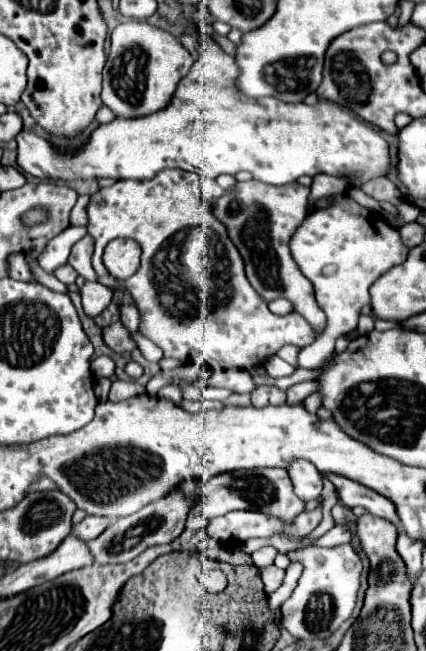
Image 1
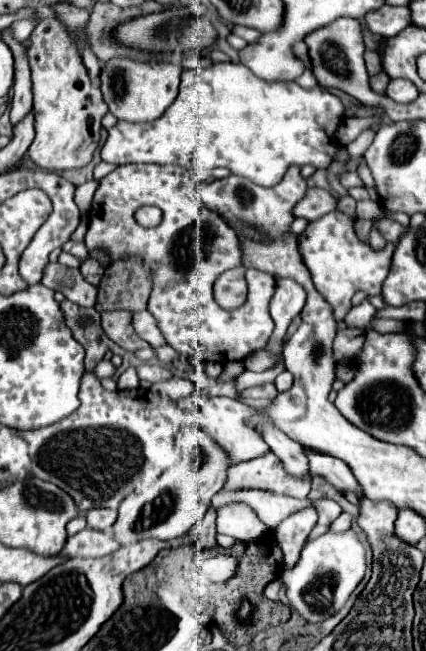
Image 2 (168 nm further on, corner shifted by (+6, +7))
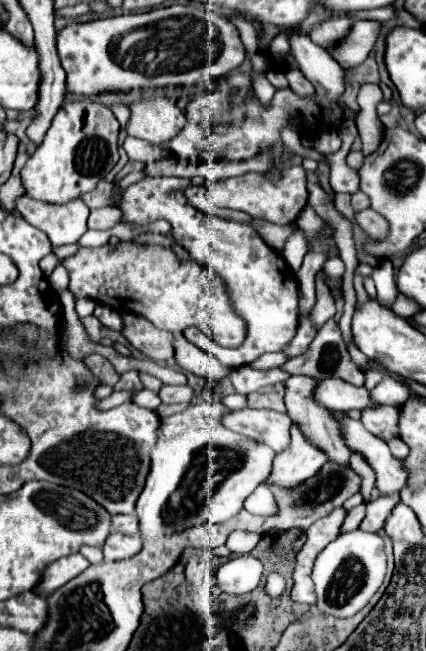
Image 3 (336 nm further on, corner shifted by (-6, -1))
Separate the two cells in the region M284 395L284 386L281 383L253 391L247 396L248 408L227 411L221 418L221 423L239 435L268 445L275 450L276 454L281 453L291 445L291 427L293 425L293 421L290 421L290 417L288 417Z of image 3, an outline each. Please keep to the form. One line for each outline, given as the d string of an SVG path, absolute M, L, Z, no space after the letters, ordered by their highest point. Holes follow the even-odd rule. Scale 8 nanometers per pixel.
M281 383L263 387L248 394L248 408L287 413L284 395L284 386Z
M245 408L229 410L221 419L221 423L228 429L268 445L276 454L291 445L293 421L290 421L288 413Z

